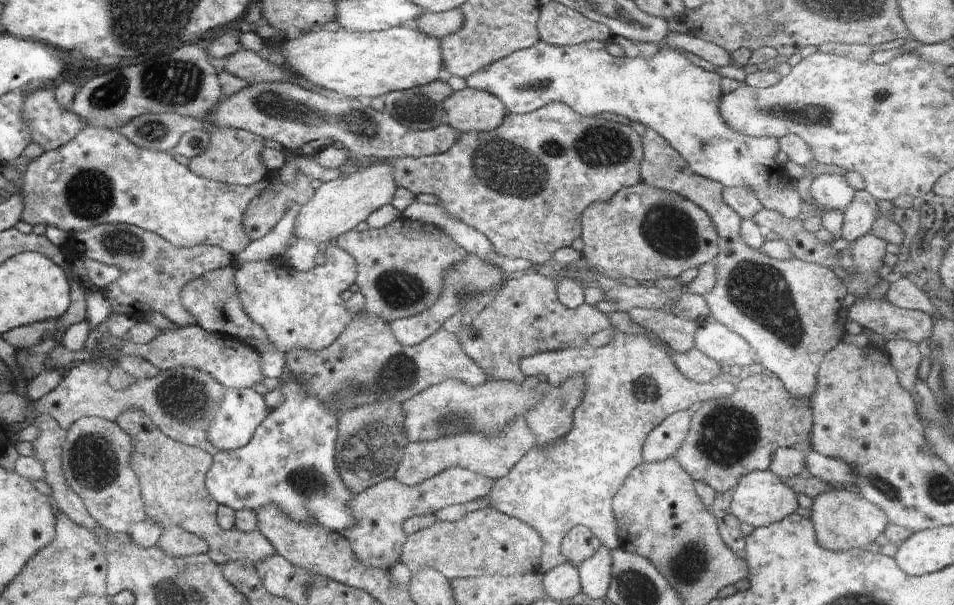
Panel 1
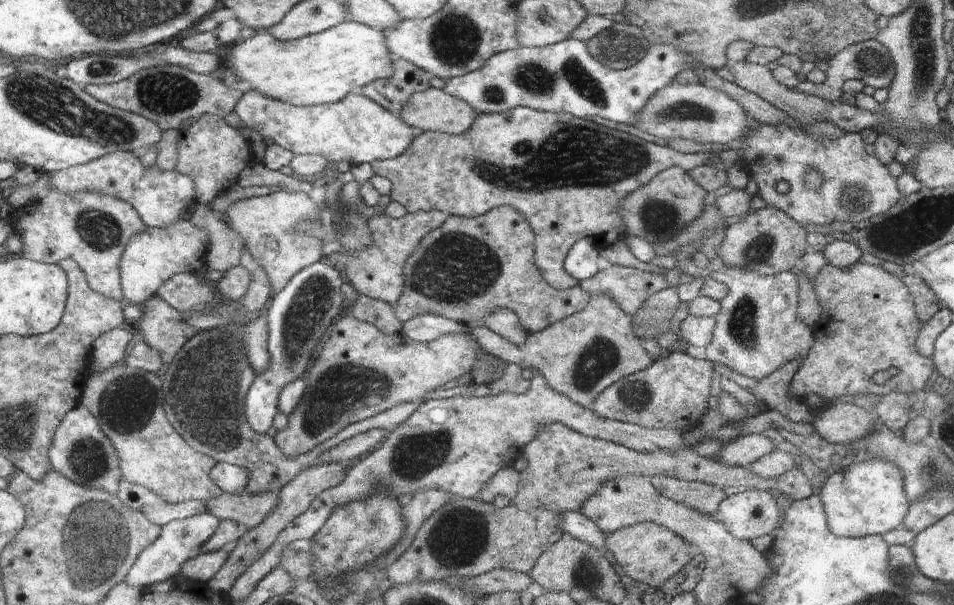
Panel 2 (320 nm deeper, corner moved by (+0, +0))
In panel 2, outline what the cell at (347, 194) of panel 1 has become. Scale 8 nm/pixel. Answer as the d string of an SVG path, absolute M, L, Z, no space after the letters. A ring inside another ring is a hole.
M275 188L267 195L239 200L227 208L225 223L239 234L240 240L250 253L250 256L253 256L253 259L265 269L269 277L269 287L273 295L282 291L298 271L322 259L324 241L317 240L316 237L304 236L304 234L296 232L295 229L297 224L304 219L320 221L320 218L324 217L322 210L324 210L324 204L315 203L304 192L297 193L292 190Z

